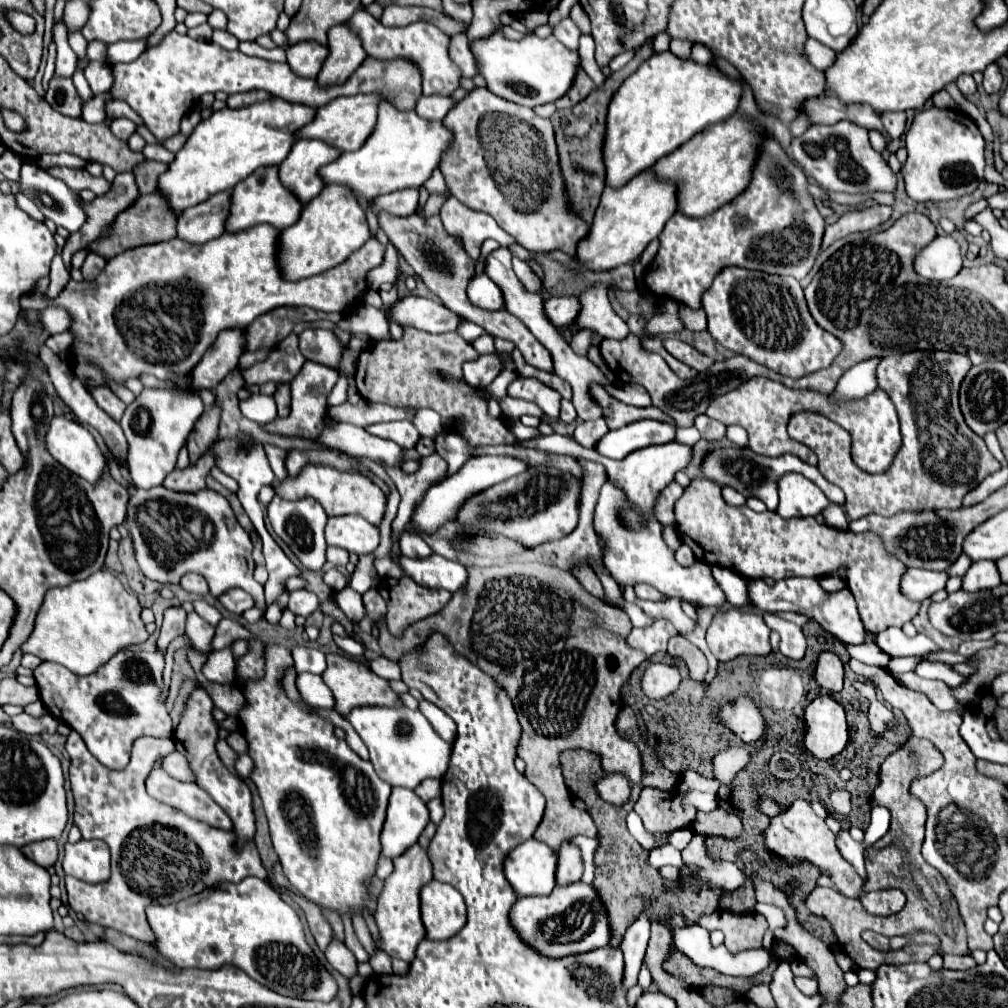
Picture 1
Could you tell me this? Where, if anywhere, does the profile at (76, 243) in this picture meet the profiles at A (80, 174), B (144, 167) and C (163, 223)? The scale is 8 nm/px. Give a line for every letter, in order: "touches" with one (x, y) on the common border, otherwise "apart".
A: touches (105, 191)
B: touches (136, 182)
C: touches (123, 209)

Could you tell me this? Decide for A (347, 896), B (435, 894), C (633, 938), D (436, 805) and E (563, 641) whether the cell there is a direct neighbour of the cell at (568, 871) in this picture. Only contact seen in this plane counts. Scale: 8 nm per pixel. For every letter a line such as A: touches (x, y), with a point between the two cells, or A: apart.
A: apart
B: apart
C: apart
D: apart
E: touches (579, 852)

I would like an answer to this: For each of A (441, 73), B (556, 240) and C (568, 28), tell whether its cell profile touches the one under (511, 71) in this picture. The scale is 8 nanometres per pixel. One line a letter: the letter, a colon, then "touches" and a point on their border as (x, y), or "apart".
A: apart
B: touches (508, 99)
C: touches (563, 43)

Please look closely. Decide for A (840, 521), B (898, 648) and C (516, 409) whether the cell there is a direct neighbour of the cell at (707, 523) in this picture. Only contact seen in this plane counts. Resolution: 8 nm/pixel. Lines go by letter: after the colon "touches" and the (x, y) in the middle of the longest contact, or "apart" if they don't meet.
A: touches (836, 527)
B: touches (888, 627)
C: apart

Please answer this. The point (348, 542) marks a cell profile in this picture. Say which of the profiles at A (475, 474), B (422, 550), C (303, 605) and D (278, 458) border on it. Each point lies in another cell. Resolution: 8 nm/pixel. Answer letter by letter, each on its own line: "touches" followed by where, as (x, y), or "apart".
A: apart
B: apart
C: apart
D: apart

